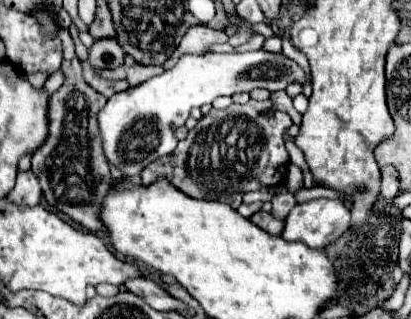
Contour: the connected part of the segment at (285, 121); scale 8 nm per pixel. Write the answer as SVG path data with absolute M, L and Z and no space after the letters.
M248 101L246 105L230 105L226 109L212 109L206 117L198 121L198 125L188 131L188 137L182 139L176 147L176 151L156 163L150 163L142 171L142 185L148 187L156 179L166 179L172 183L176 189L186 193L188 197L194 199L206 199L206 201L220 201L230 205L232 209L238 209L242 205L242 195L248 191L256 191L262 187L274 187L284 181L286 175L286 165L290 161L288 151L284 147L282 133L292 125L288 113L276 111L272 117L266 115L266 111L272 109L272 101Z

